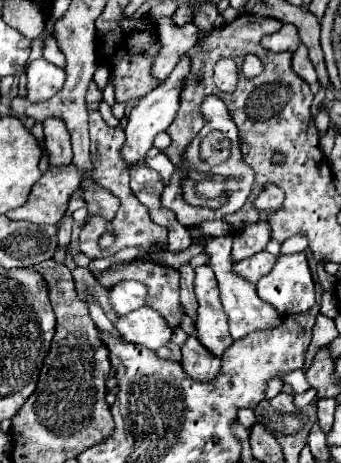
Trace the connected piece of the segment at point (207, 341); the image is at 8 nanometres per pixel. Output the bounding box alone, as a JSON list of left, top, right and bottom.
[194,266,232,356]

